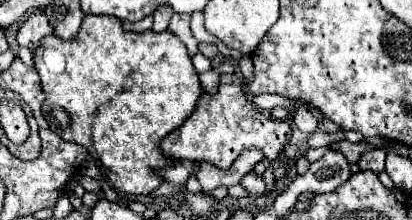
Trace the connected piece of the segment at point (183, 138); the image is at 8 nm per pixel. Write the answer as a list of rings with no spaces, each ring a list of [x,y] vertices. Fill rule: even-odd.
[[[220,75],[220,85],[214,95],[204,93],[194,113],[172,133],[164,137],[160,149],[176,159],[210,161],[220,169],[228,169],[242,151],[256,147],[264,153],[268,163],[280,159],[284,147],[292,137],[292,129],[286,121],[274,121],[264,111],[256,109],[254,103],[242,91],[238,75]]]

